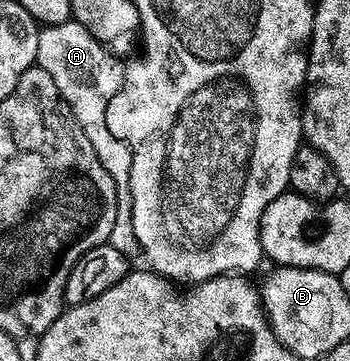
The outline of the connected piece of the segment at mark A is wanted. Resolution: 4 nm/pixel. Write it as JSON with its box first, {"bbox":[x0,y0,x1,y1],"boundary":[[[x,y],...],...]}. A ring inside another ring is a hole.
{"bbox":[37,18,140,258],"boundary":[[[73,18],[62,24],[47,24],[38,34],[37,67],[52,74],[52,82],[56,82],[56,90],[60,90],[63,102],[70,107],[80,130],[88,134],[88,142],[92,142],[100,166],[104,166],[104,170],[112,174],[112,182],[116,182],[116,226],[112,226],[108,242],[120,250],[120,254],[134,258],[139,255],[140,247],[132,224],[132,150],[123,140],[115,138],[106,125],[106,101],[112,99],[122,85],[124,64],[116,57],[107,45],[92,38],[92,34]]]}

